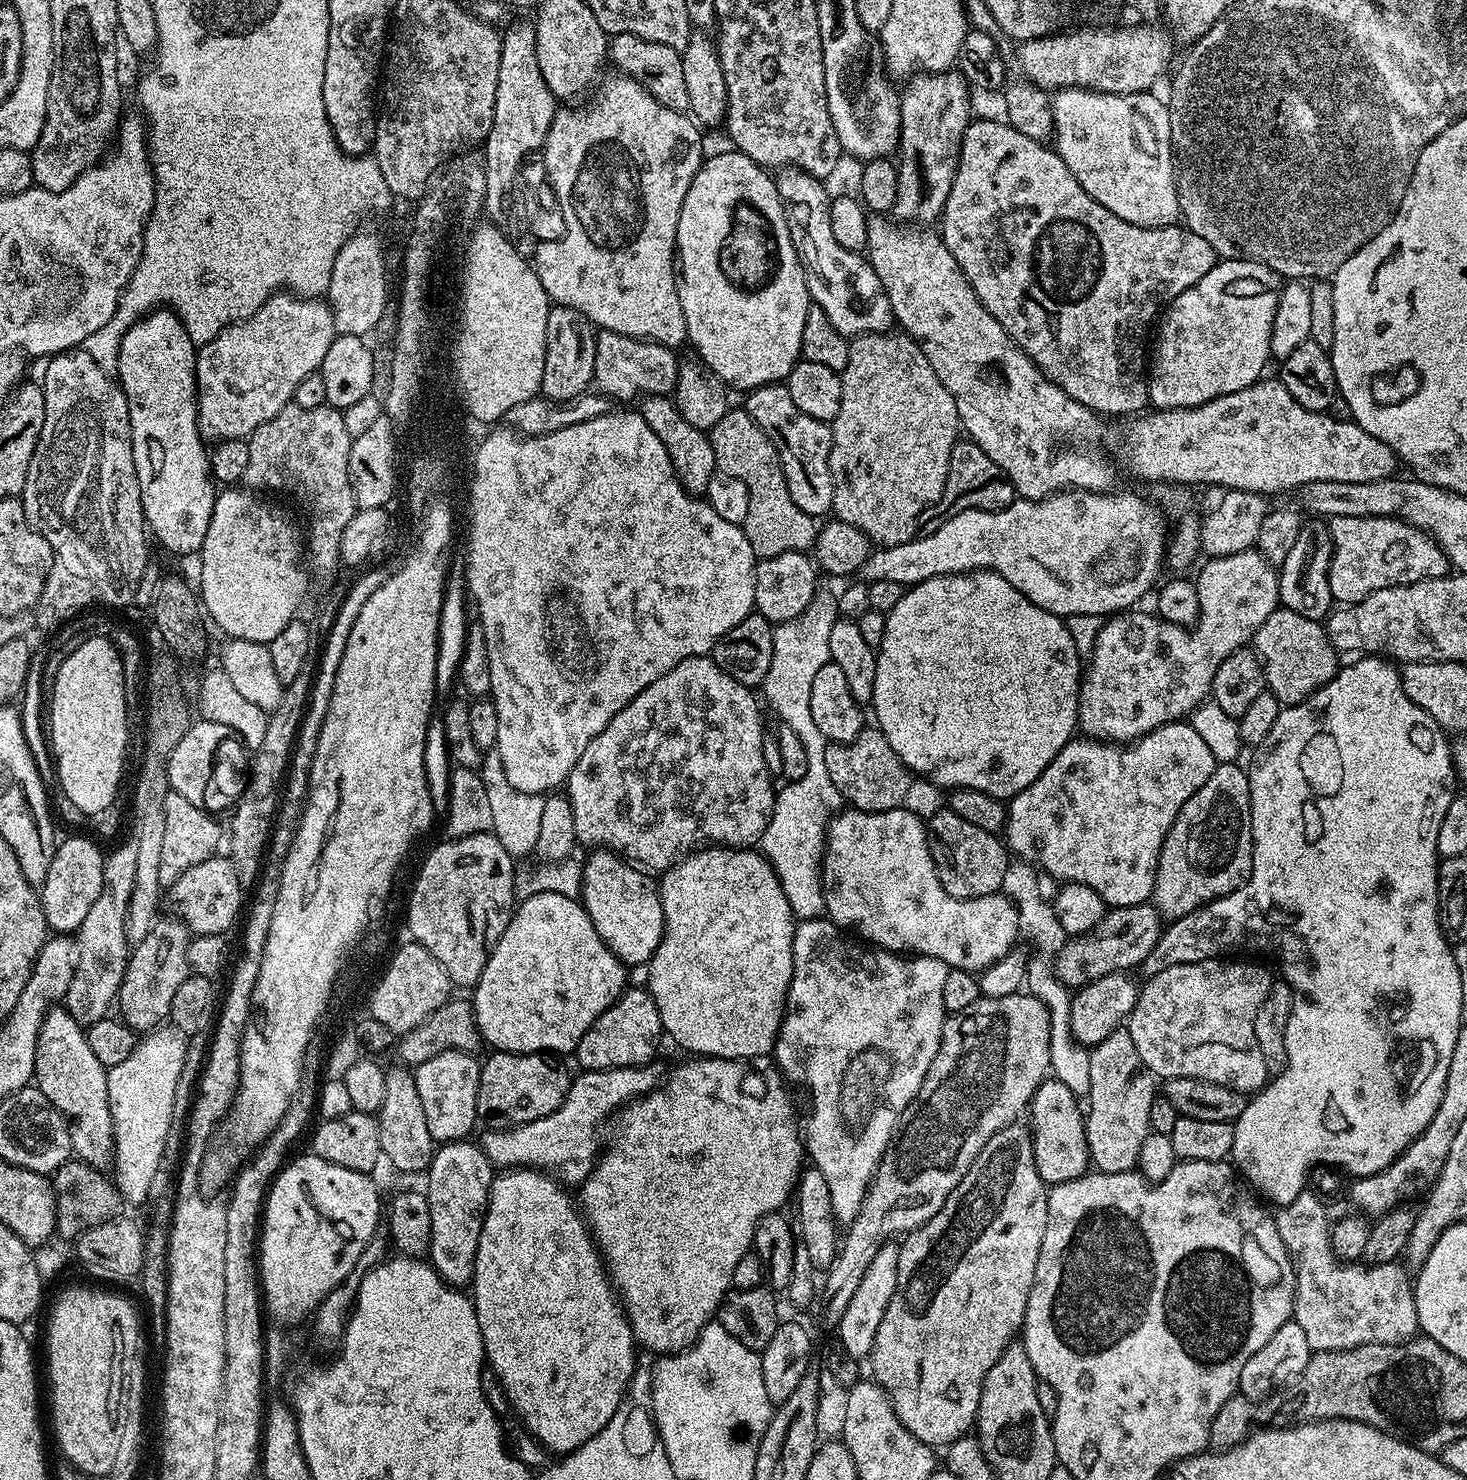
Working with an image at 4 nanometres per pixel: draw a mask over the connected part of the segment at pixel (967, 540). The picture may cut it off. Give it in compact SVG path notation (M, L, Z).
M1065 490L1045 500L1017 498L996 512L962 510L941 522L934 531L917 535L910 542L889 548L877 547L866 558L858 576L864 582L887 580L911 586L935 576L987 570L997 572L1014 590L1030 598L1030 602L1061 618L1078 614L1104 618L1132 610L1161 579L1160 567L1163 569L1166 564L1165 513L1132 492L1115 492Z

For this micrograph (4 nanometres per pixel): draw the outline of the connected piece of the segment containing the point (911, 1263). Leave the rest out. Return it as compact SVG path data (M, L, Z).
M1022 1123L1008 1124L1004 1129L998 1130L974 1158L973 1164L953 1188L942 1208L920 1228L914 1229L903 1237L898 1258L898 1286L894 1286L894 1298L890 1298L890 1306L886 1306L886 1314L882 1314L882 1322L878 1325L878 1332L874 1334L870 1357L873 1372L871 1375L876 1383L886 1390L892 1409L898 1414L902 1426L906 1426L906 1430L910 1430L914 1438L933 1446L939 1446L939 1444L947 1446L959 1436L969 1435L970 1429L976 1422L982 1382L990 1366L998 1362L1000 1355L1021 1335L1024 1327L1026 1302L1030 1298L1030 1286L1034 1286L1034 1270L1038 1266L1038 1250L1042 1250L1042 1234L1046 1234L1048 1188L1036 1169L1029 1125Z

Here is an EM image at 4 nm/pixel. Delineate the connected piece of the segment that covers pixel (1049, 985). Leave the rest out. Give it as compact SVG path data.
M1033 955L1025 972L1027 991L1042 1001L1049 1012L1051 1036L1049 1038L1050 1070L1055 1079L1065 1083L1067 1088L1078 1098L1087 1097L1090 1088L1089 1051L1076 1041L1070 1030L1070 1006L1072 994L1067 986L1059 981L1053 963L1044 955Z

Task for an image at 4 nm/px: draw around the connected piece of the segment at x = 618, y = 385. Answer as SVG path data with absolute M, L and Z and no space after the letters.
M601 331L596 338L595 387L612 402L635 401L641 394L671 393L676 387L680 368L676 355L673 349L653 344L650 340L635 340L617 332Z

